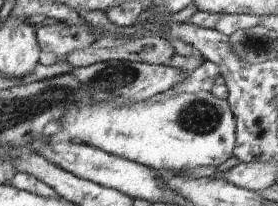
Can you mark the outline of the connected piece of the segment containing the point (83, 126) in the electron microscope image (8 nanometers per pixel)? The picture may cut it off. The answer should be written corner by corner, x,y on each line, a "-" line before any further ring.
206,90
198,93
180,93
174,97
164,97
158,94
155,97
122,104
108,103
76,103
66,107
62,117
62,131
66,131
72,141
80,140
80,144
93,145
110,155
119,155
124,159
147,165
148,167
171,171
184,171
195,167
212,165
218,167
234,157
236,149
236,119
226,99
216,97
213,92

